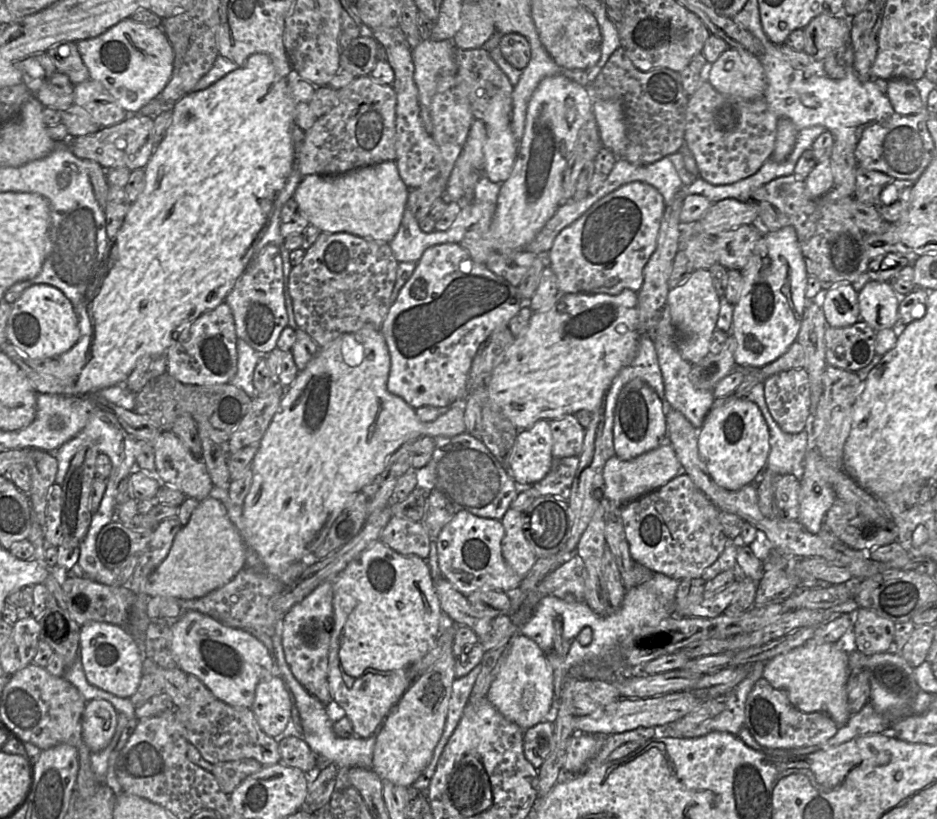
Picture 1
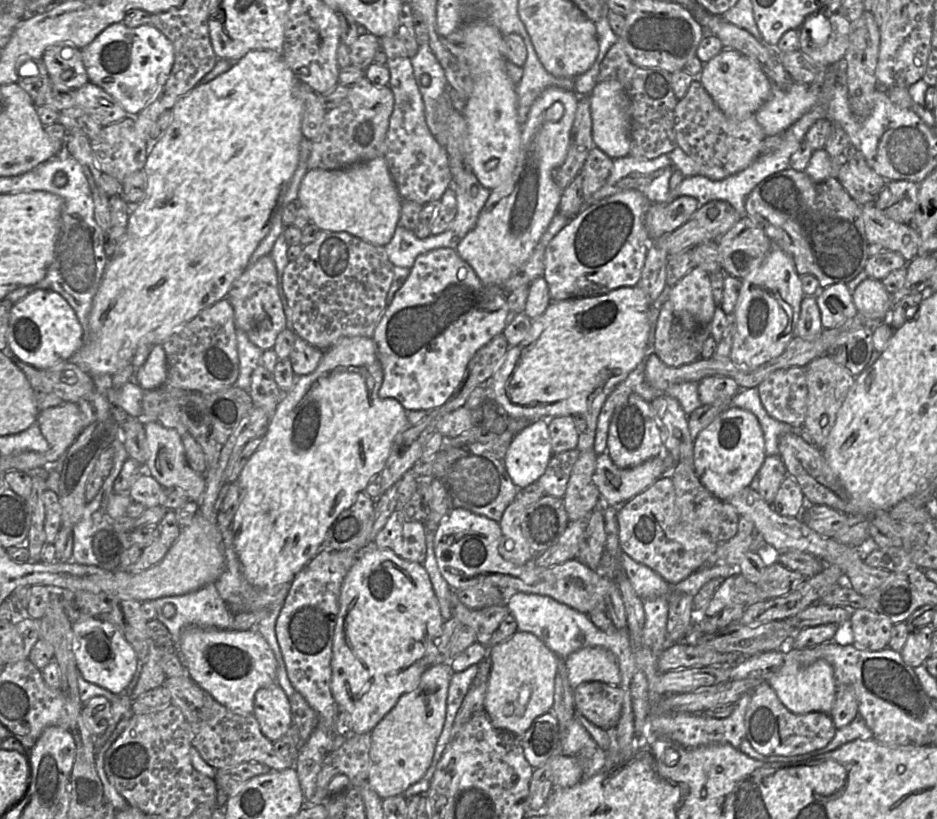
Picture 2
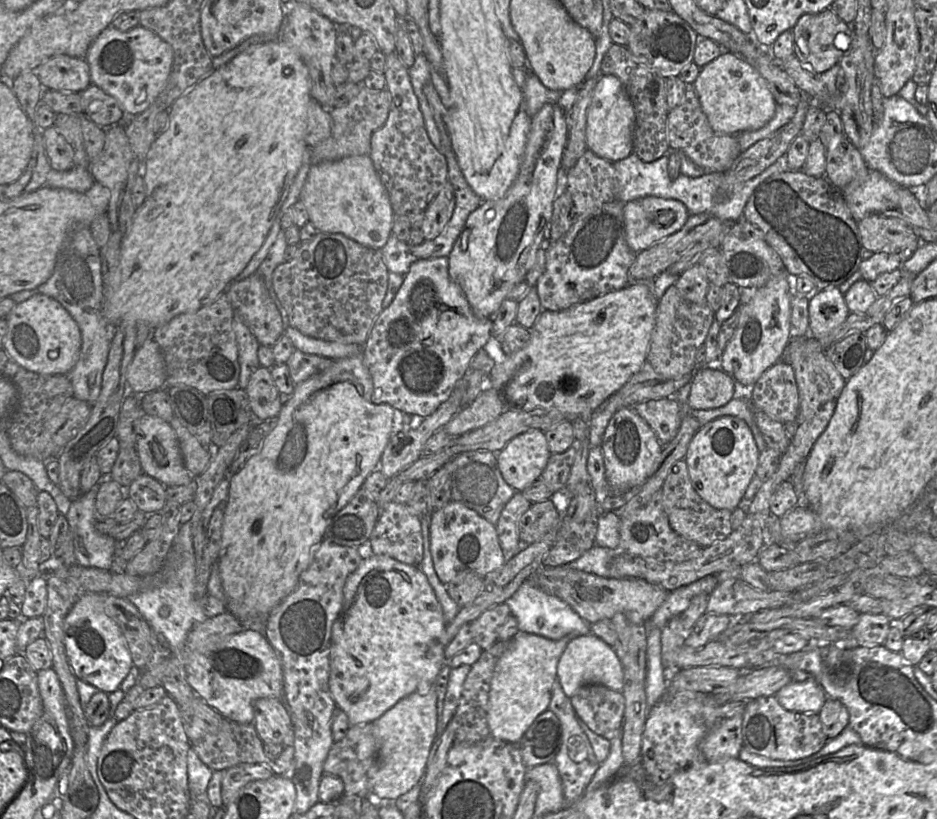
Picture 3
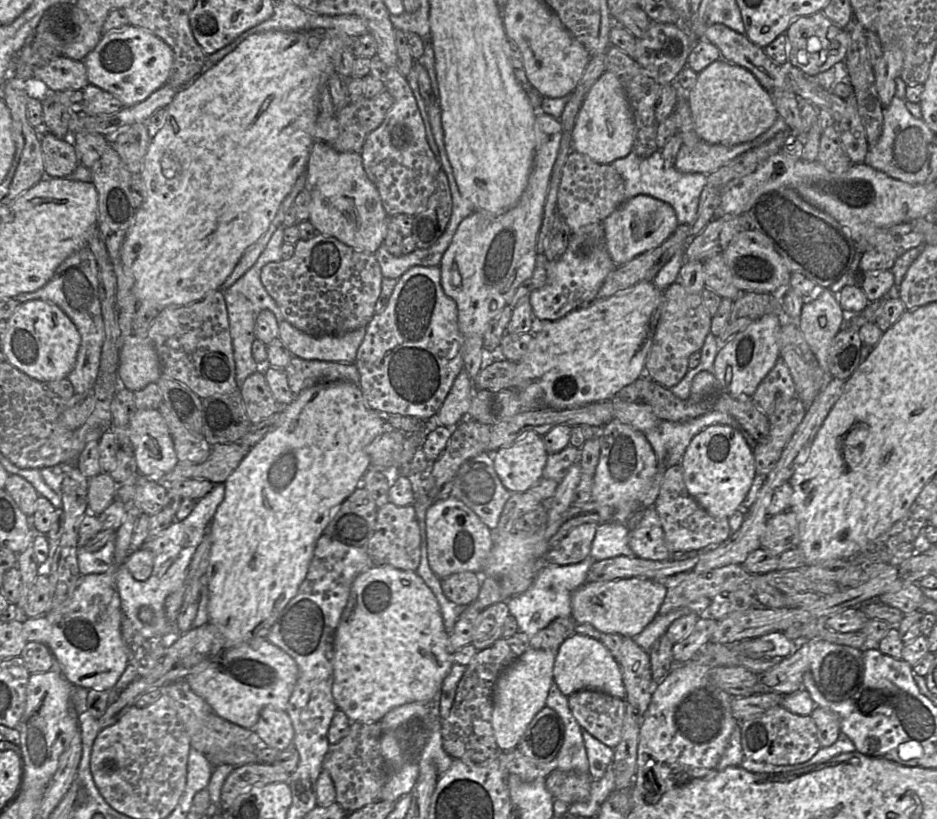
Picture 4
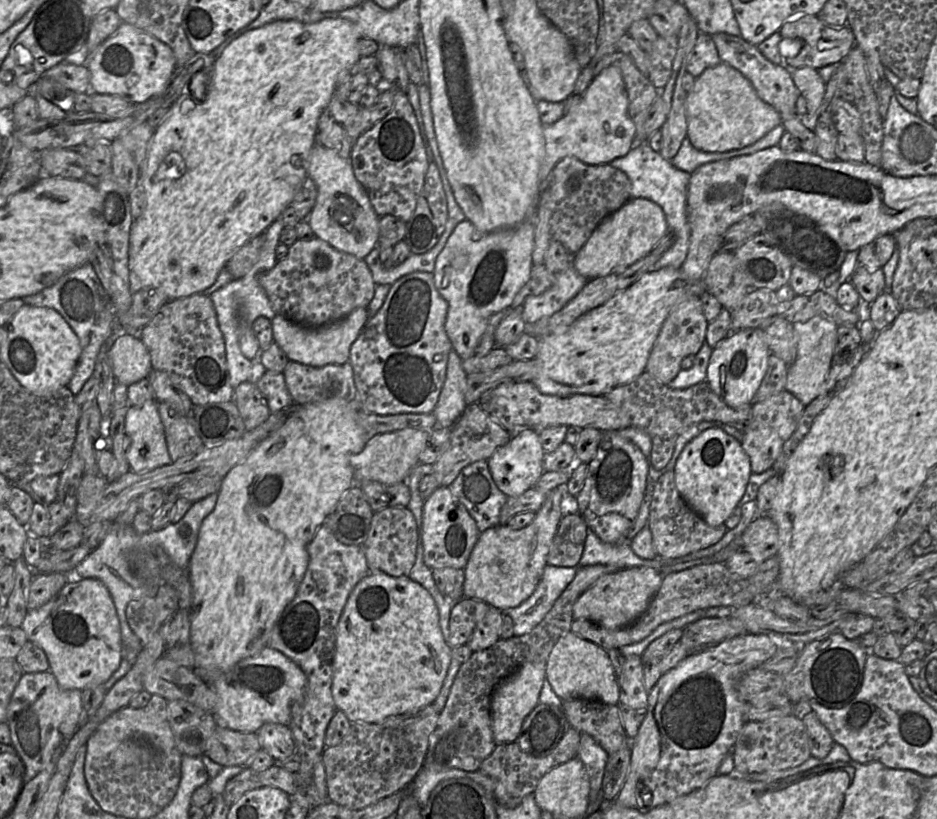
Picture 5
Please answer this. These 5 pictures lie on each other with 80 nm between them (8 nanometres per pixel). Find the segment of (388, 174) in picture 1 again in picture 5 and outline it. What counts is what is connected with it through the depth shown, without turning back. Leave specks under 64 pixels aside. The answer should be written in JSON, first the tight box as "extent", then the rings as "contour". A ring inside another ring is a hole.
{"extent":[307,143,380,259],"contour":[[[315,143],[308,157],[307,174],[318,190],[316,203],[307,218],[315,237],[341,252],[364,259],[378,246],[380,217],[356,179],[350,158],[342,158],[336,151]]]}

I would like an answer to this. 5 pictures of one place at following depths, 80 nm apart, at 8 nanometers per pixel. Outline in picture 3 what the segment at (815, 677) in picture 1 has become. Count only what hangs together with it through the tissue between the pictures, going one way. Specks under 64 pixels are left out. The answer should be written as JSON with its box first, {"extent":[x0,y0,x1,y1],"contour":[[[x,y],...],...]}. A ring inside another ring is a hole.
{"extent":[774,678,827,714],"contour":[[[813,678],[802,682],[792,680],[774,696],[784,709],[806,714],[818,714],[827,701],[827,696],[822,686]]]}

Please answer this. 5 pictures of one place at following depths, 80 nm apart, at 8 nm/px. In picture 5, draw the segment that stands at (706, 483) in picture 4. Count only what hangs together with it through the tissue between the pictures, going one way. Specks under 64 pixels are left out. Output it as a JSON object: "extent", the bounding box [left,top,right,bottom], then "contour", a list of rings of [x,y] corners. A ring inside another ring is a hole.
{"extent":[673,428,752,527],"contour":[[[720,428],[707,429],[690,441],[673,471],[681,497],[711,527],[724,524],[739,505],[752,474],[750,458],[741,442]]]}

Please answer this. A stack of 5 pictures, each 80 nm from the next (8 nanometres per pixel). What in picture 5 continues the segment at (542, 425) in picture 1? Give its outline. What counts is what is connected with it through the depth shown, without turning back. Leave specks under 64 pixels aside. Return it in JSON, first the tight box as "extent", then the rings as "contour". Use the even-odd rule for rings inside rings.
{"extent":[487,430,545,497],"contour":[[[524,430],[504,446],[495,450],[487,460],[491,476],[501,492],[508,497],[519,496],[533,488],[544,472],[543,459],[545,451],[539,440],[539,431]]]}

